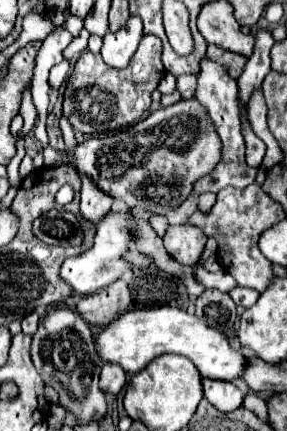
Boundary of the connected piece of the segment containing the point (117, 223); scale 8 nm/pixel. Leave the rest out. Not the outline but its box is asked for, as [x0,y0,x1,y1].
[60,213,134,295]

